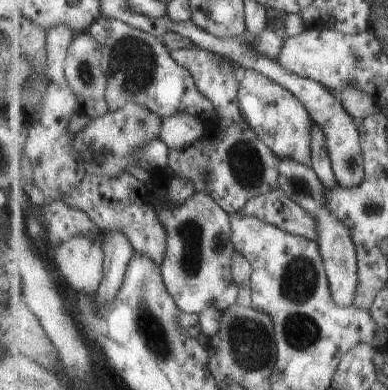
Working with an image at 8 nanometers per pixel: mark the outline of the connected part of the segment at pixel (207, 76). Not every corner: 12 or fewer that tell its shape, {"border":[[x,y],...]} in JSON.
{"border":[[200,46],[173,56],[220,113],[172,149],[176,175],[229,214],[280,188],[282,158],[241,108],[248,70]]}

